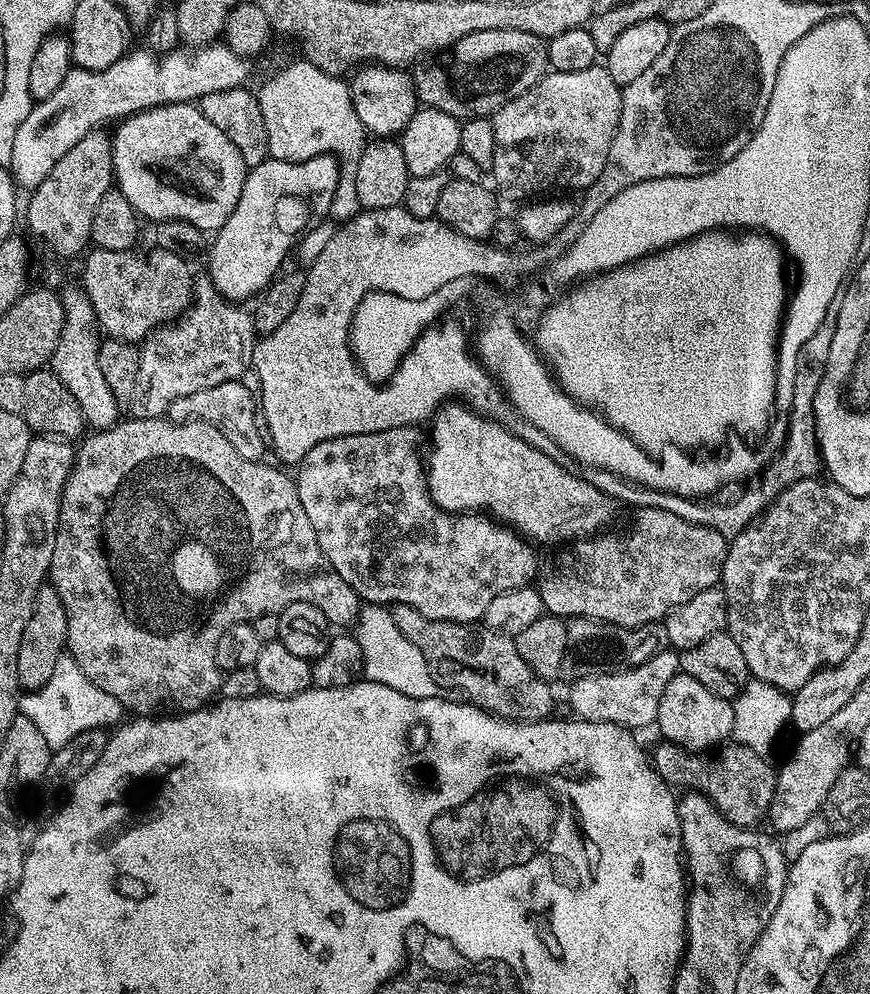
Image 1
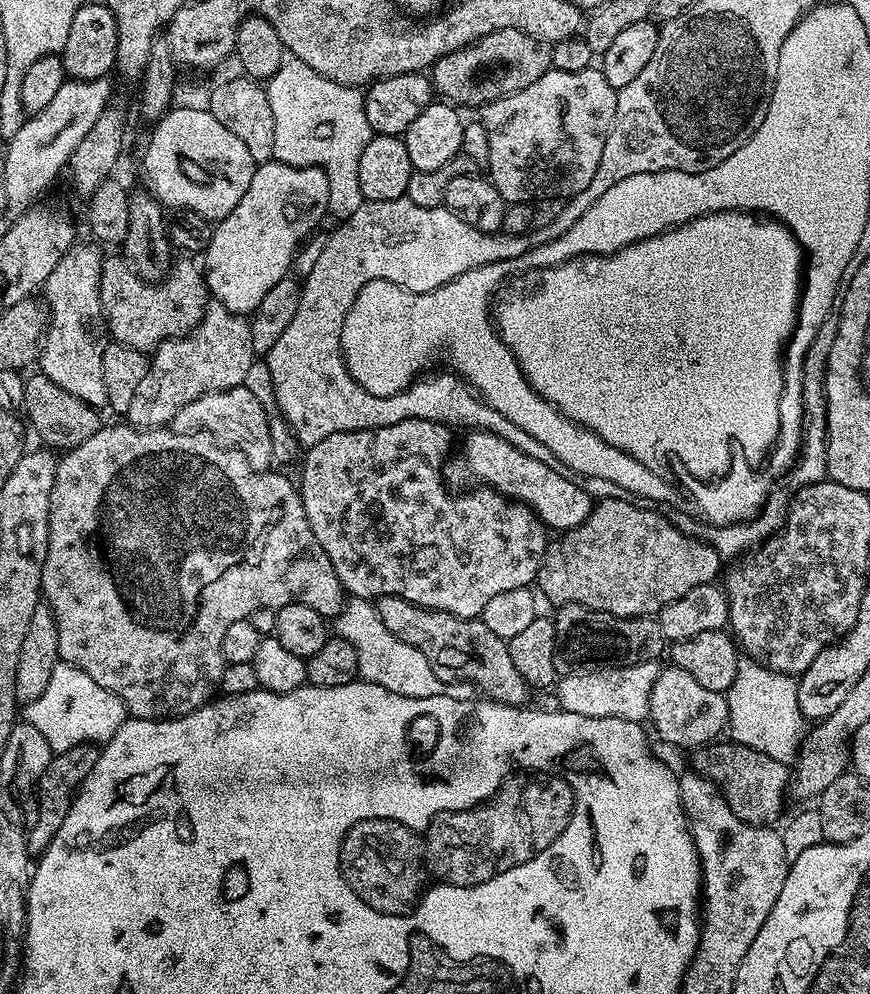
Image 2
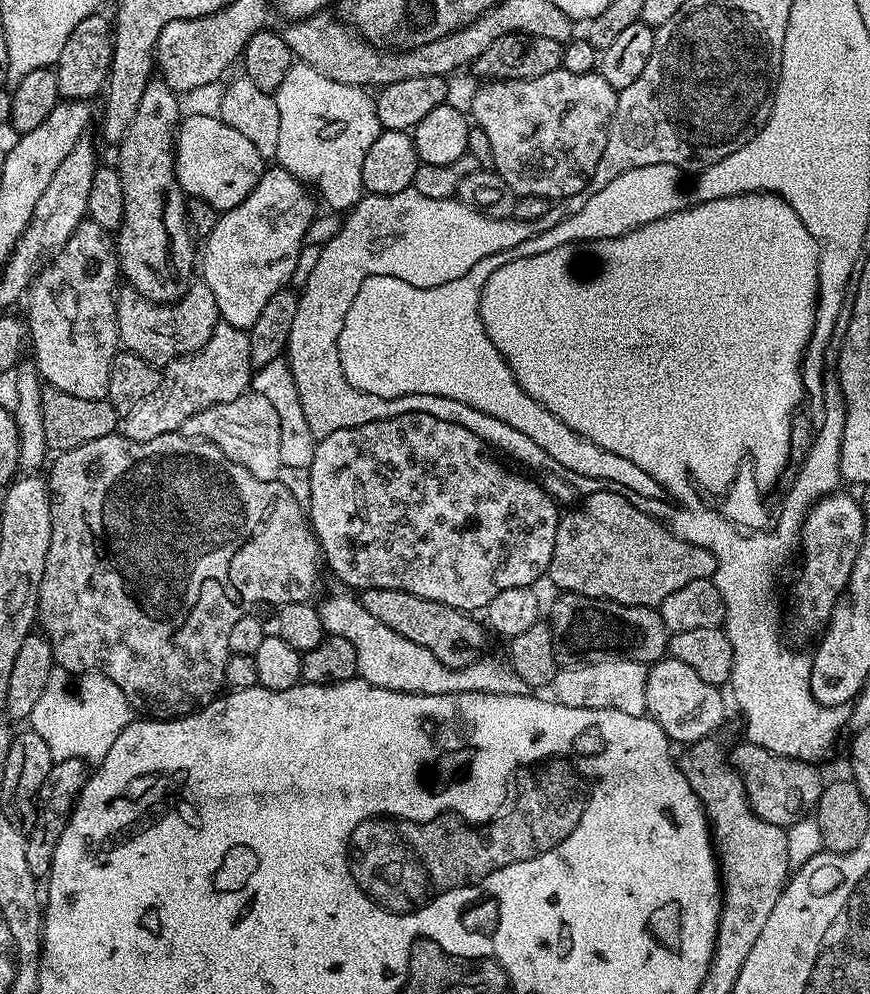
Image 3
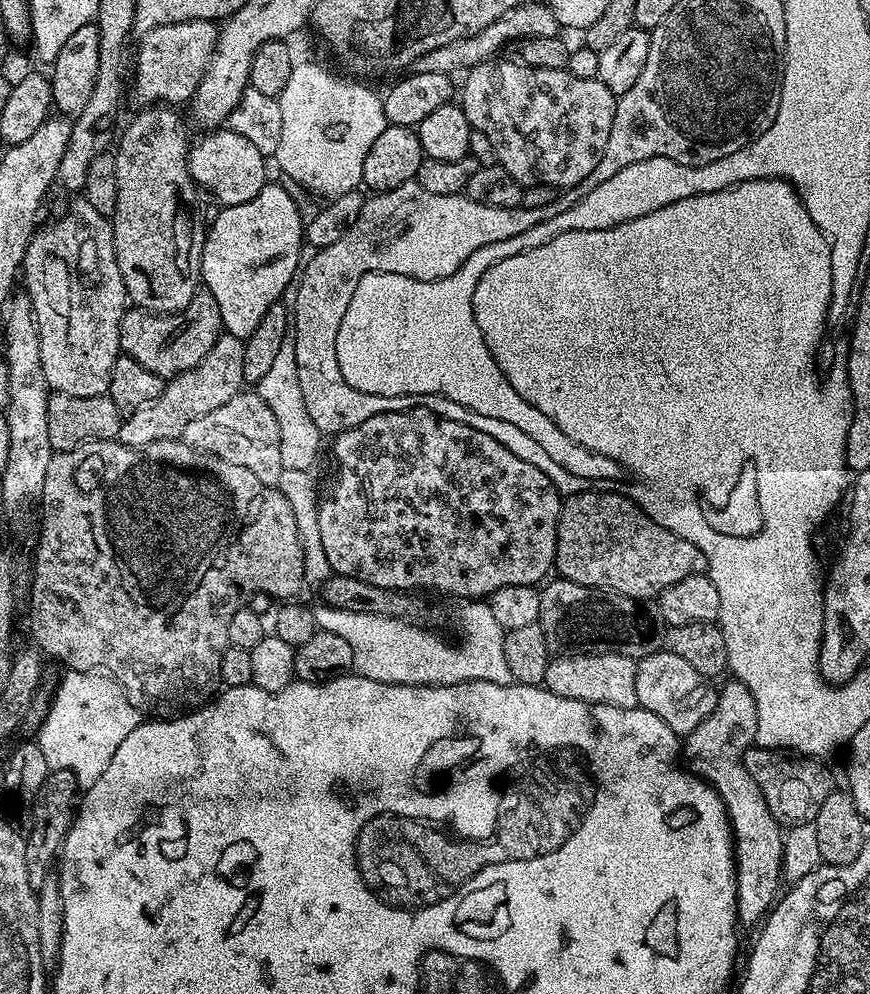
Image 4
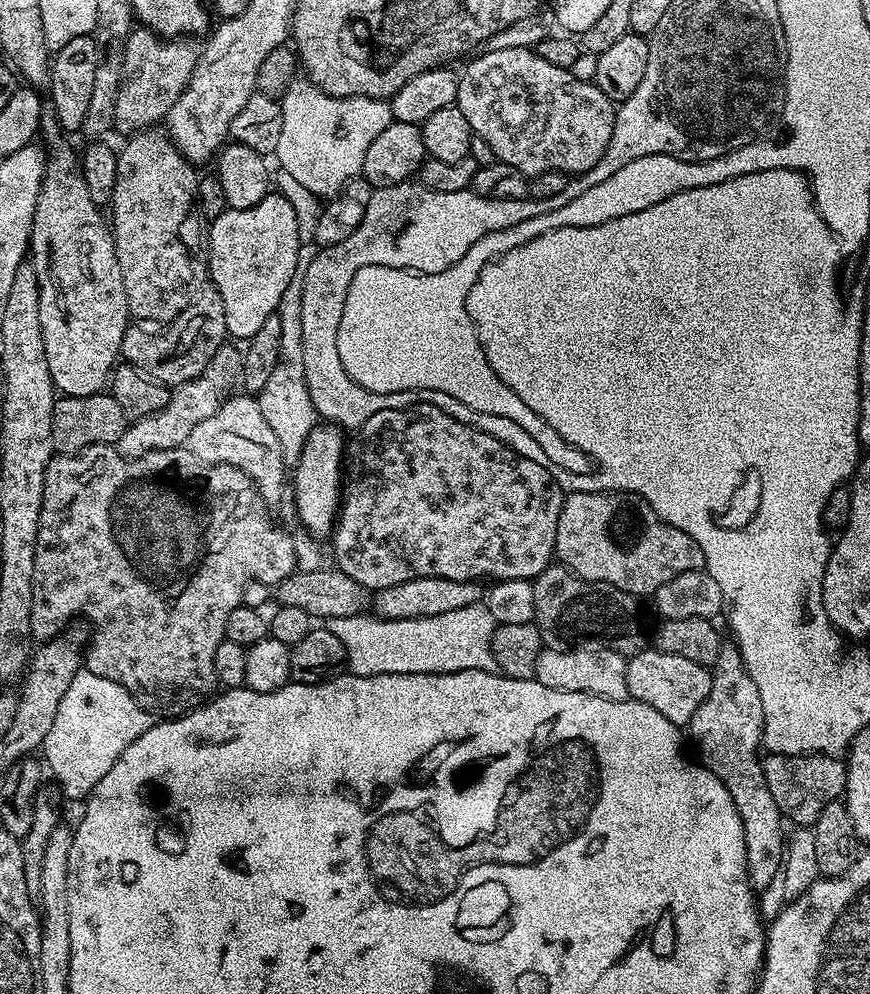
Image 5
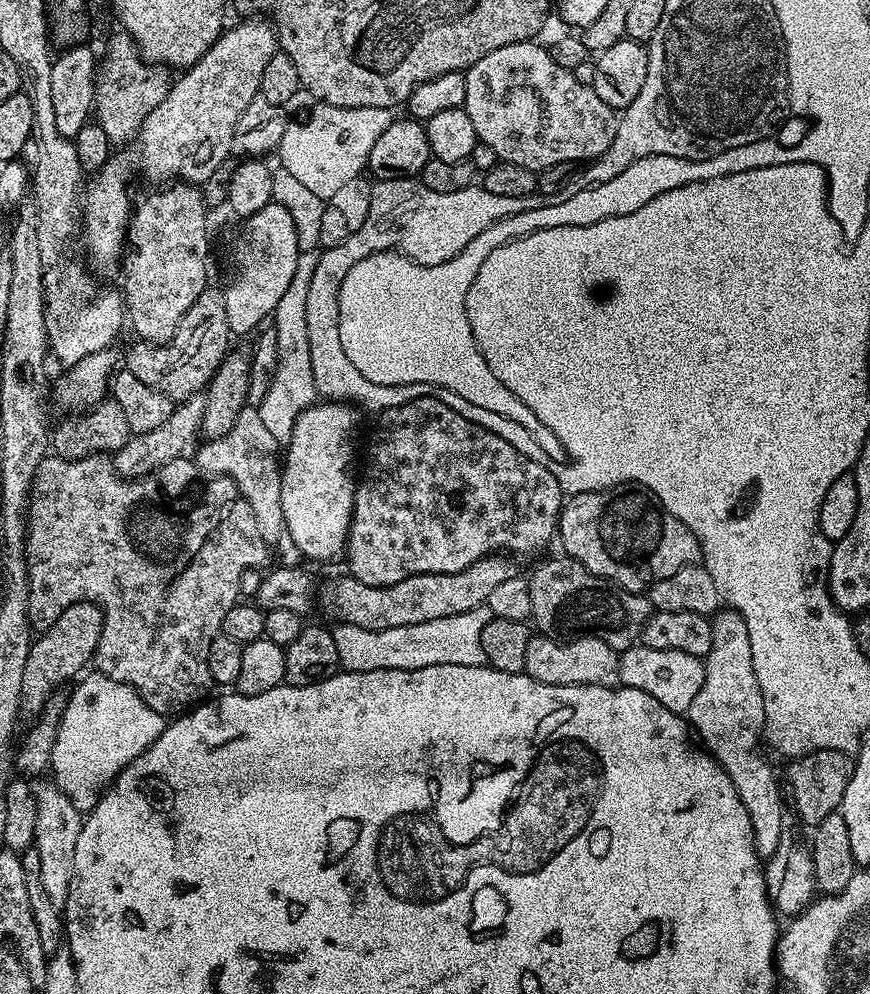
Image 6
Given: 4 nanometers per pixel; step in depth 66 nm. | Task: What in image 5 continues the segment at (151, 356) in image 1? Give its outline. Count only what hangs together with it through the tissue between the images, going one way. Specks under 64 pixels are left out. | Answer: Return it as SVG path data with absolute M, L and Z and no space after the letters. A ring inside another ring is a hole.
M225 342L218 350L218 354L214 354L214 358L210 358L206 370L202 370L202 374L198 374L198 378L175 389L170 402L166 402L166 406L162 406L162 410L129 423L118 445L120 451L129 458L135 458L154 448L178 448L187 445L190 430L194 430L194 426L198 426L198 422L206 422L206 418L215 414L228 399L233 391L232 383L240 380L243 365L243 351L235 343Z

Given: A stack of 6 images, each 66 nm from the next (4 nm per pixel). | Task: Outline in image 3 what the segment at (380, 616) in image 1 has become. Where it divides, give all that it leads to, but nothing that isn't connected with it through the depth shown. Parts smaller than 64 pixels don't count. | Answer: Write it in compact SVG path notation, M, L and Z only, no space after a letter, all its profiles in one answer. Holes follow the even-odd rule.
M340 590L333 596L328 596L324 601L319 601L318 607L322 626L325 633L329 636L346 638L350 646L354 646L354 654L358 654L358 676L359 679L370 682L382 690L394 690L395 692L405 692L406 694L434 694L435 696L453 696L463 692L489 692L490 694L518 694L519 696L529 695L529 688L518 674L514 674L511 667L503 659L487 660L481 658L474 661L473 664L467 664L464 668L447 668L426 646L418 646L418 642L410 642L410 638L402 638L390 626L378 622L378 618L373 618L368 611L362 610L359 599L351 591Z

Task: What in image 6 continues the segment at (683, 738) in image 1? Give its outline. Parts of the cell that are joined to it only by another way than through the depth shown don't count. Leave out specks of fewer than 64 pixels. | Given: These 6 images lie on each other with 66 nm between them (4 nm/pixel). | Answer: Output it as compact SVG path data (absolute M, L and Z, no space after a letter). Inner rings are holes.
M637 642L632 648L619 653L620 684L625 688L642 690L650 694L650 698L658 698L666 710L677 714L687 713L690 702L702 690L704 677L703 659L694 654L686 654L682 650L654 650Z

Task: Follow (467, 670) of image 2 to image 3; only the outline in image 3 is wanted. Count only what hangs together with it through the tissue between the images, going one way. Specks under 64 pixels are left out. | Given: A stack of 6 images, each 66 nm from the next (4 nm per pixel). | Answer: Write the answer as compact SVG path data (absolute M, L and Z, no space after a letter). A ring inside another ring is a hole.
M365 588L358 599L362 610L366 610L378 622L390 626L402 638L410 638L410 642L418 642L418 646L426 646L438 662L447 668L464 668L467 664L481 659L484 648L484 632L486 628L469 613L460 612L445 604L439 604L426 598L418 598L418 594L410 594L406 590L386 590L385 588Z

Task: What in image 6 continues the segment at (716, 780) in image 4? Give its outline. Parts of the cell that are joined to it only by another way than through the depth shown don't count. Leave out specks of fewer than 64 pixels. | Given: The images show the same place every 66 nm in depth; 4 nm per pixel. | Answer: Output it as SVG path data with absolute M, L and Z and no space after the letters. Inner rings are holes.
M729 606L715 613L711 622L714 642L710 644L710 654L703 657L702 690L698 690L694 702L690 702L686 719L708 755L719 762L730 782L734 782L746 812L750 814L756 852L761 861L768 862L779 850L780 839L784 836L786 796L780 793L780 784L767 758L760 753L764 707L758 674L754 674L754 658L750 658L750 630L746 630L742 614Z

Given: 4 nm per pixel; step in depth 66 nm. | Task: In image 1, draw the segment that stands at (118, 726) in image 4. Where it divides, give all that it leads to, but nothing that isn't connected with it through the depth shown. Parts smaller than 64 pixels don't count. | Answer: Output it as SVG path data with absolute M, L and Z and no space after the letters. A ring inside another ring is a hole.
M67 654L61 656L58 666L54 666L54 674L50 674L50 678L47 679L44 686L25 691L19 697L18 712L19 715L30 718L30 722L34 722L34 726L38 726L38 731L42 733L42 738L46 738L48 747L53 750L66 746L66 742L70 742L70 738L74 738L86 730L94 730L95 728L107 729L109 727L108 724L116 726L122 720L122 717L120 717L122 709L118 698L114 698L114 694L106 694L106 690L102 690L90 677L82 674L80 667Z

